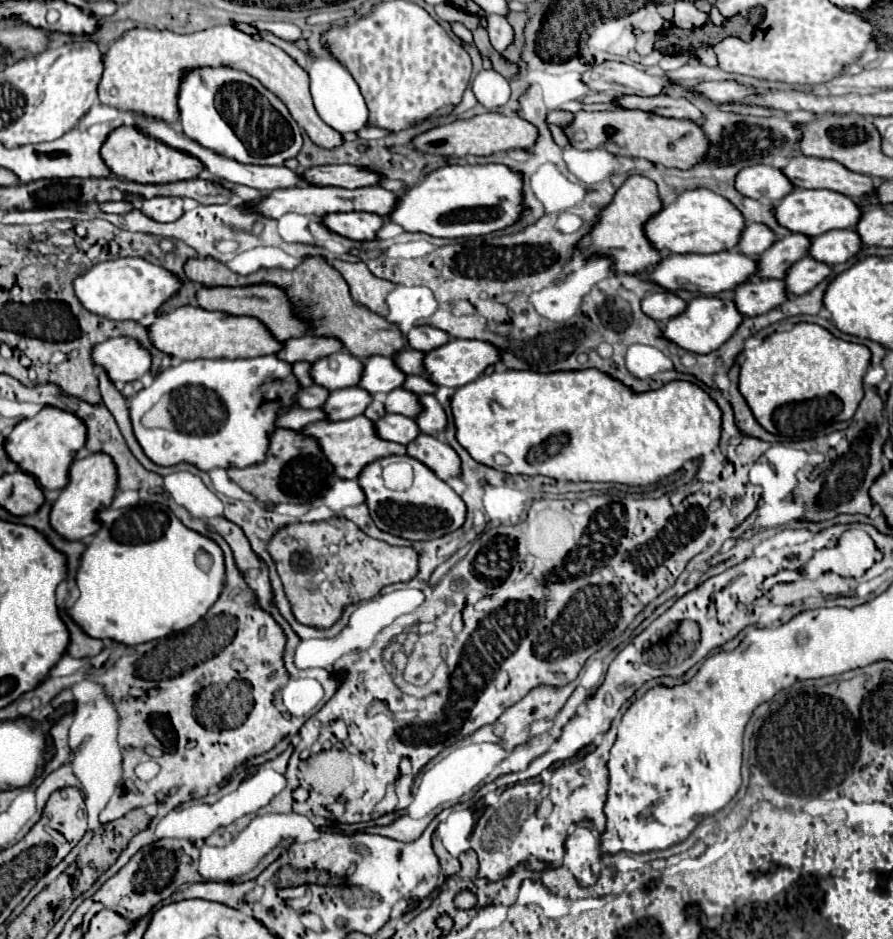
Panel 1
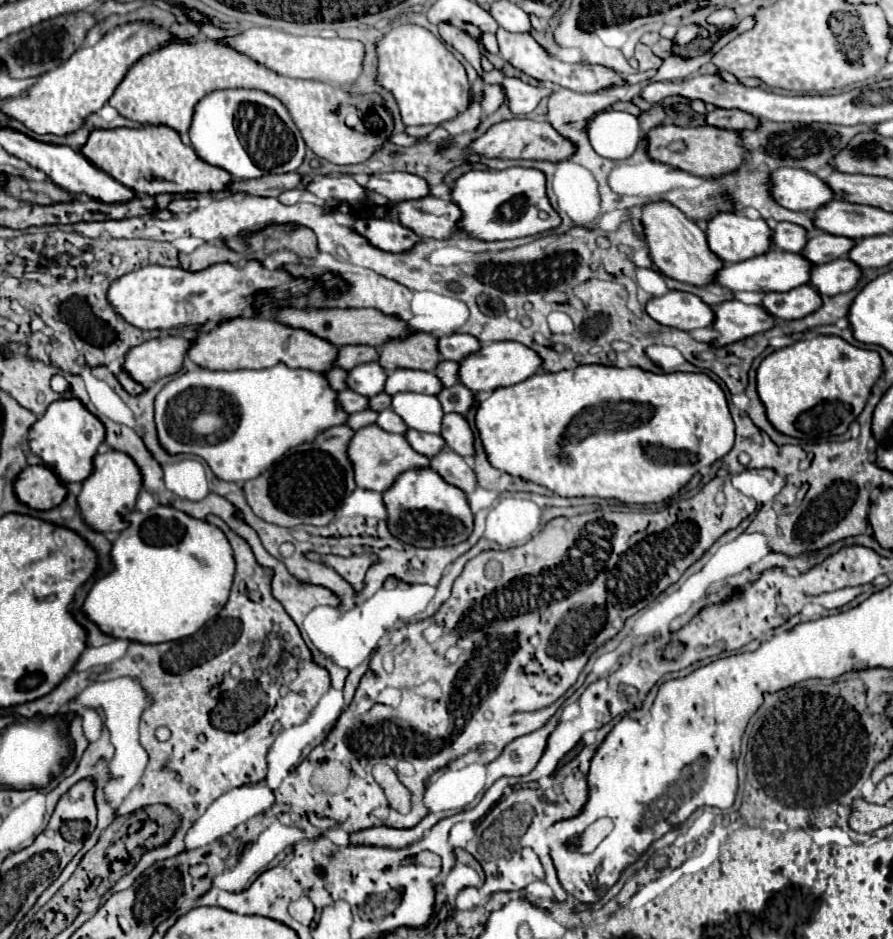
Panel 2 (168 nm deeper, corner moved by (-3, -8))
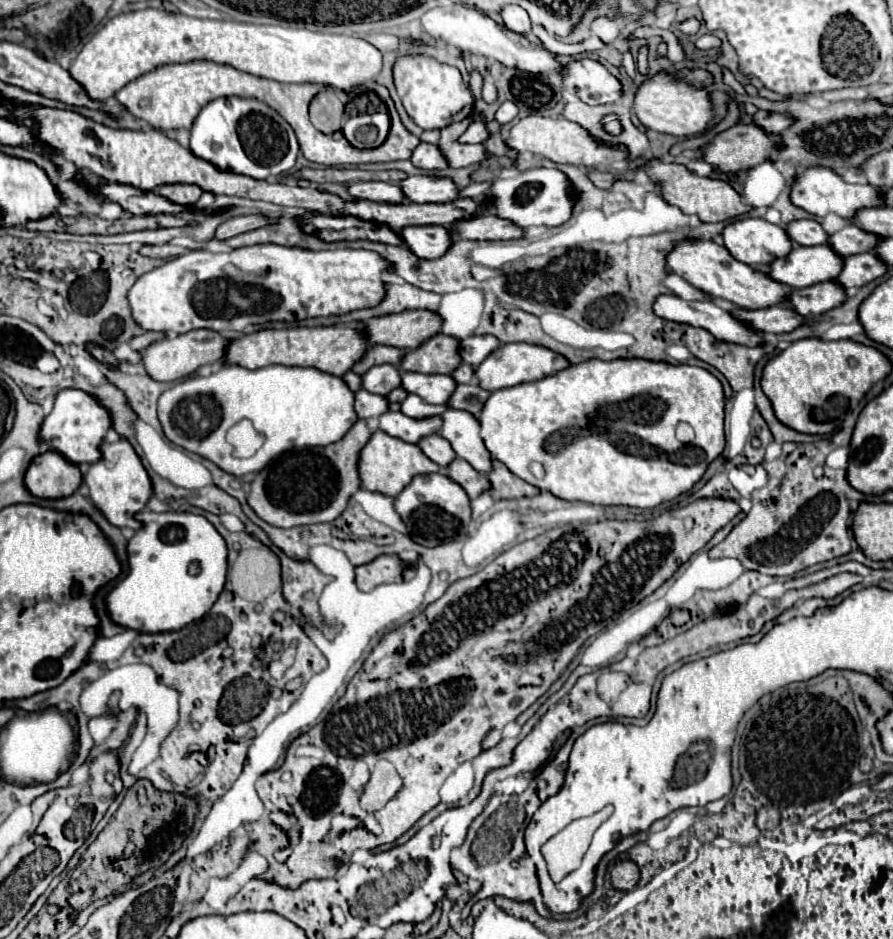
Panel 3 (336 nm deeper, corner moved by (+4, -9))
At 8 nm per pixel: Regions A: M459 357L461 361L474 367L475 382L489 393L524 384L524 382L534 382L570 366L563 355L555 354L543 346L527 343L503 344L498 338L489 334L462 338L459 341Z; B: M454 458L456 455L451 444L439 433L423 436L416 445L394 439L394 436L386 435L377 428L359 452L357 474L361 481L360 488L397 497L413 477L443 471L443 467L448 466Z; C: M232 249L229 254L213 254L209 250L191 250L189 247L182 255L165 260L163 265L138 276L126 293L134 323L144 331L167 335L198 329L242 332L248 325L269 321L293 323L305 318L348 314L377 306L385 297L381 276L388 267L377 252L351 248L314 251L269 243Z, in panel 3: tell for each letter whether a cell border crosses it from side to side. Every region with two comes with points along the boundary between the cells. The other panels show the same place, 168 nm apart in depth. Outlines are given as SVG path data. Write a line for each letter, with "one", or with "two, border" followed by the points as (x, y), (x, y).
A: two, border (502, 343), (488, 354), (474, 367)
B: two, border (416, 446), (429, 458), (442, 468)
C: one

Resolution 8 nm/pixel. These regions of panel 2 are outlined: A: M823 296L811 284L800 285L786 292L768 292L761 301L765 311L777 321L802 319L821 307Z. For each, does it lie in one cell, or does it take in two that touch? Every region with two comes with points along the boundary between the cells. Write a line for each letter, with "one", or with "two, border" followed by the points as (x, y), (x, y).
A: one

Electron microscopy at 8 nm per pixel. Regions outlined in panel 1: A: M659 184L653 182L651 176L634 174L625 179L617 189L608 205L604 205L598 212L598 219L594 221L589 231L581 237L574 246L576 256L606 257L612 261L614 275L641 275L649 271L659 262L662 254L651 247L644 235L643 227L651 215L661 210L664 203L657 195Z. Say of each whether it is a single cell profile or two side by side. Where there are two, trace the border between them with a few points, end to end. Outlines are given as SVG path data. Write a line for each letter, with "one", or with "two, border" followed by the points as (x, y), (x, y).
A: one

